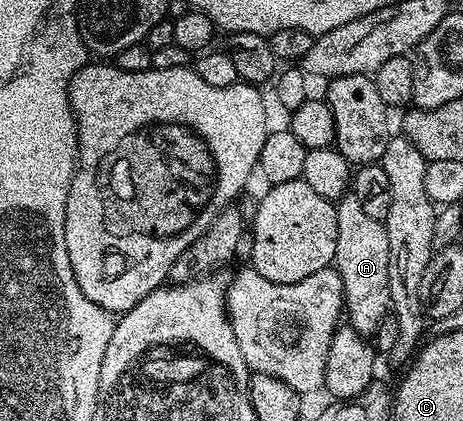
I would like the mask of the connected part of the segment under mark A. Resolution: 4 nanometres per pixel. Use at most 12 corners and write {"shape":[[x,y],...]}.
{"shape":[[335,203],[345,319],[374,337],[391,309],[389,233]]}

